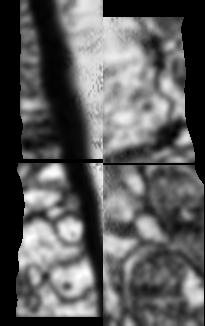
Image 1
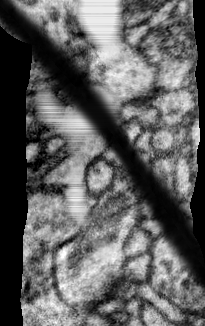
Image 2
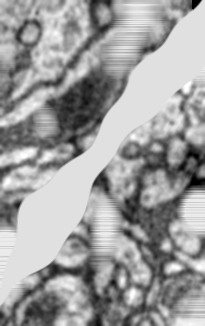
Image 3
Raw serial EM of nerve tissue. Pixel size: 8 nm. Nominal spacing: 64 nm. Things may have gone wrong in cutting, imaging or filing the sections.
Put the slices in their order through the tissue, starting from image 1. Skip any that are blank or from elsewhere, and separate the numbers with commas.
1, 2, 3

